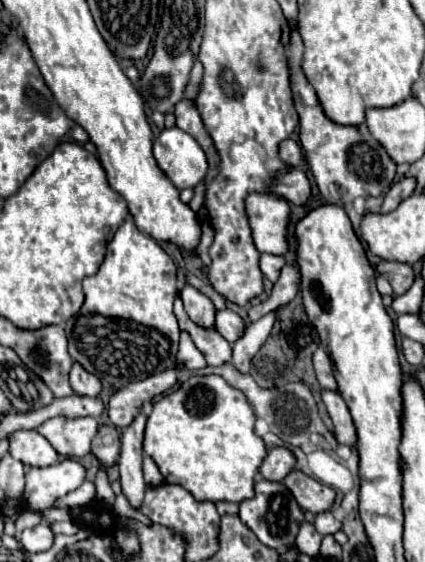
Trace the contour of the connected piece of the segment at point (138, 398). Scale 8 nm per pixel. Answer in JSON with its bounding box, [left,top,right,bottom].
[107,367,177,427]

